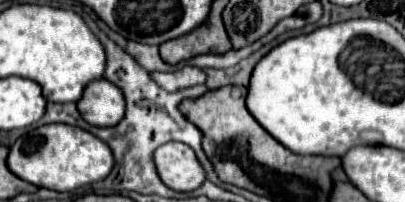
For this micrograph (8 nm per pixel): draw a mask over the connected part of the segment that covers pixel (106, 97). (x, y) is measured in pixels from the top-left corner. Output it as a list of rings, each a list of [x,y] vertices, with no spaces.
[[[99,78],[87,84],[77,110],[91,126],[115,126],[125,116],[125,98],[115,84]]]

